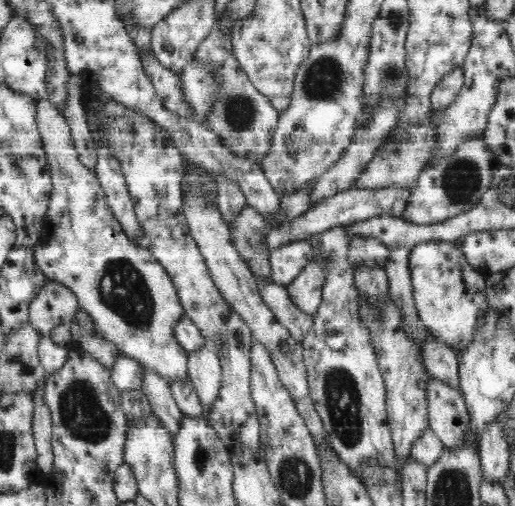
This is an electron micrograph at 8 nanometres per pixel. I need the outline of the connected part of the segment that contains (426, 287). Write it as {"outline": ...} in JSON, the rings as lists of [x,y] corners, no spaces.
{"outline":[[[422,241],[410,249],[408,261],[416,309],[427,332],[457,355],[463,353],[475,341],[477,328],[488,312],[485,274],[466,261],[455,241]]]}

